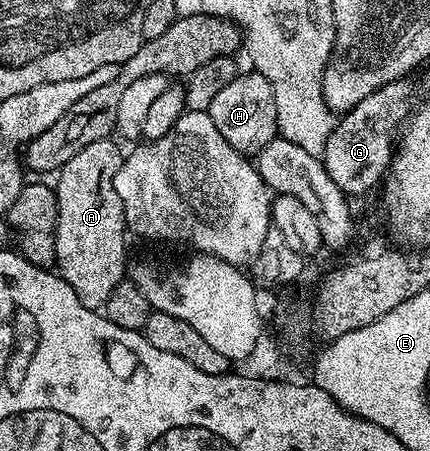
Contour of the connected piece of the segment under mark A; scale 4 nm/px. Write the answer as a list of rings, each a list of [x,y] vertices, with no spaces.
[[[108,138],[101,142],[89,142],[85,150],[79,151],[76,156],[69,158],[69,162],[65,162],[65,166],[57,173],[59,181],[54,181],[53,184],[57,198],[55,263],[58,275],[62,276],[63,281],[69,286],[73,286],[77,298],[84,306],[96,310],[104,307],[110,294],[113,293],[113,288],[125,280],[125,273],[129,268],[129,263],[127,264],[128,233],[125,231],[123,222],[123,207],[121,198],[117,198],[117,190],[113,186],[113,178],[117,178],[117,170],[121,170],[125,152],[113,141],[114,139]]]

